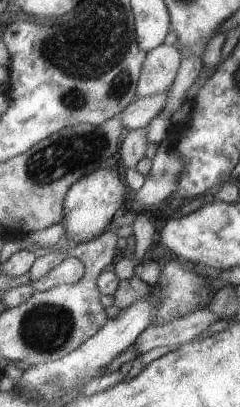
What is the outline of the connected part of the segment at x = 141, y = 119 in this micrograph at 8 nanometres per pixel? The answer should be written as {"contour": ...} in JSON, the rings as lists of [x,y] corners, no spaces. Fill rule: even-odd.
{"contour":[[[168,92],[153,97],[138,97],[120,113],[123,126],[128,130],[145,129],[159,112],[164,109]]]}

